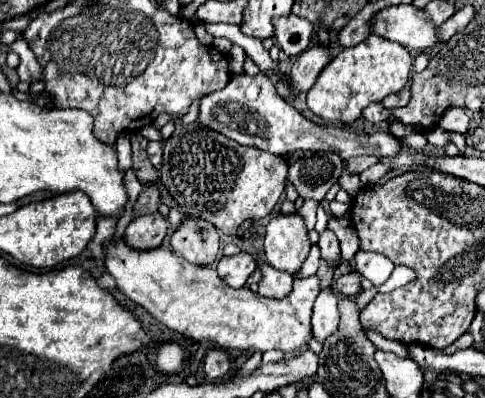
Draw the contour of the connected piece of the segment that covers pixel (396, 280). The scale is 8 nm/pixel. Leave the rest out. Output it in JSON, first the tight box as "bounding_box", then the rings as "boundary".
{"bounding_box":[378,266,415,293],"boundary":[[[395,266],[388,280],[378,288],[378,291],[380,293],[390,293],[390,291],[394,291],[396,288],[402,287],[414,280],[415,277],[415,272],[410,268]]]}

